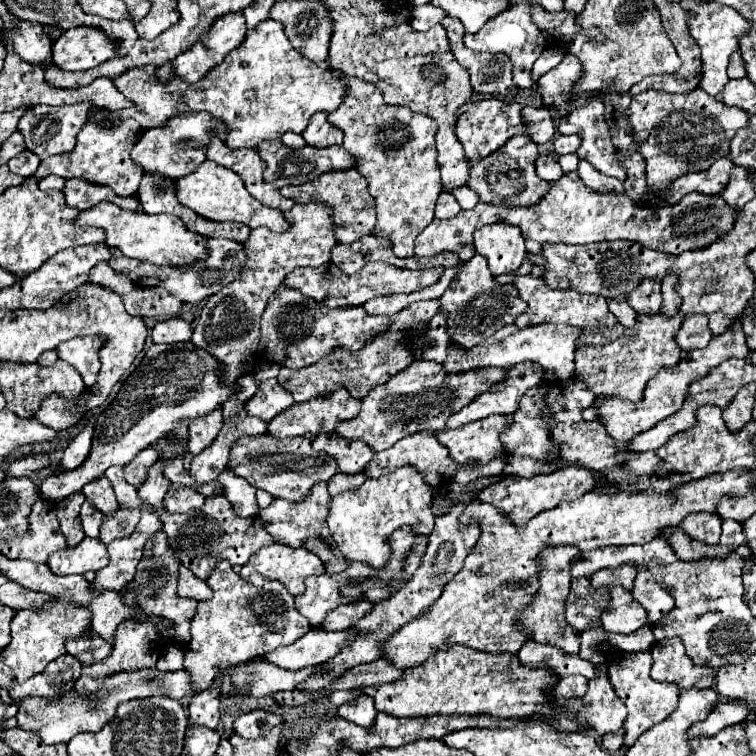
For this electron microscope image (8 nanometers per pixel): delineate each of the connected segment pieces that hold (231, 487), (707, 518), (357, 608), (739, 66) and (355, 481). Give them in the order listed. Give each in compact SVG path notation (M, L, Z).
M221 471L219 483L223 485L225 497L233 505L235 513L239 517L255 517L259 511L257 499L255 499L255 487L251 487L245 479L239 479L231 471Z
M691 513L685 517L685 521L679 525L691 539L707 543L707 545L719 545L721 535L721 519L713 513Z
M361 601L357 605L339 605L333 611L329 611L329 615L325 615L325 621L319 625L327 631L343 631L347 627L351 627L351 623L355 623L357 619L361 619L373 605Z
M737 49L733 55L731 55L731 61L729 61L729 77L731 79L741 79L745 77L745 63L743 63L743 57L741 57L741 51Z
M337 473L335 477L329 479L329 493L331 495L339 495L343 491L355 489L359 487L367 477L365 475L345 475L345 473Z

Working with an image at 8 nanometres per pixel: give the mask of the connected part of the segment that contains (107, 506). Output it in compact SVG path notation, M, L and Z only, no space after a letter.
M99 477L91 483L87 483L83 487L83 493L85 493L87 501L91 501L105 515L111 511L117 511L117 507L119 507L115 493L113 493L113 487L111 487L109 479L105 479L105 477Z

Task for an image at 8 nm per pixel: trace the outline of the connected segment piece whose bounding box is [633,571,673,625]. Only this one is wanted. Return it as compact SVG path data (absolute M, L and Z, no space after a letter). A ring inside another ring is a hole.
M639 571L633 585L633 599L647 611L647 623L651 625L665 617L673 607L671 595L667 595L667 591L655 583L649 571Z

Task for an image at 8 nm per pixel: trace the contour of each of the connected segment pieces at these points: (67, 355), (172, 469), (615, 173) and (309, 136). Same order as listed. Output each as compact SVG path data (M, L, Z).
M89 335L81 339L71 339L58 345L57 355L59 359L71 363L83 377L85 387L91 387L97 381L97 373L101 367L99 349L103 347L103 337Z
M179 455L177 459L173 459L171 463L167 463L165 465L165 477L173 483L173 485L187 485L187 487L191 487L191 475L185 471L185 467L183 467L183 457L185 455Z
M599 97L585 107L573 109L567 117L561 117L559 133L577 133L581 137L581 147L577 151L579 159L589 161L603 175L619 181L627 179L627 171L623 171L623 167L619 167L619 159L615 159L615 147L603 119L603 103Z
M315 113L309 119L303 137L311 147L331 147L331 145L341 145L343 131L327 121L327 113Z

